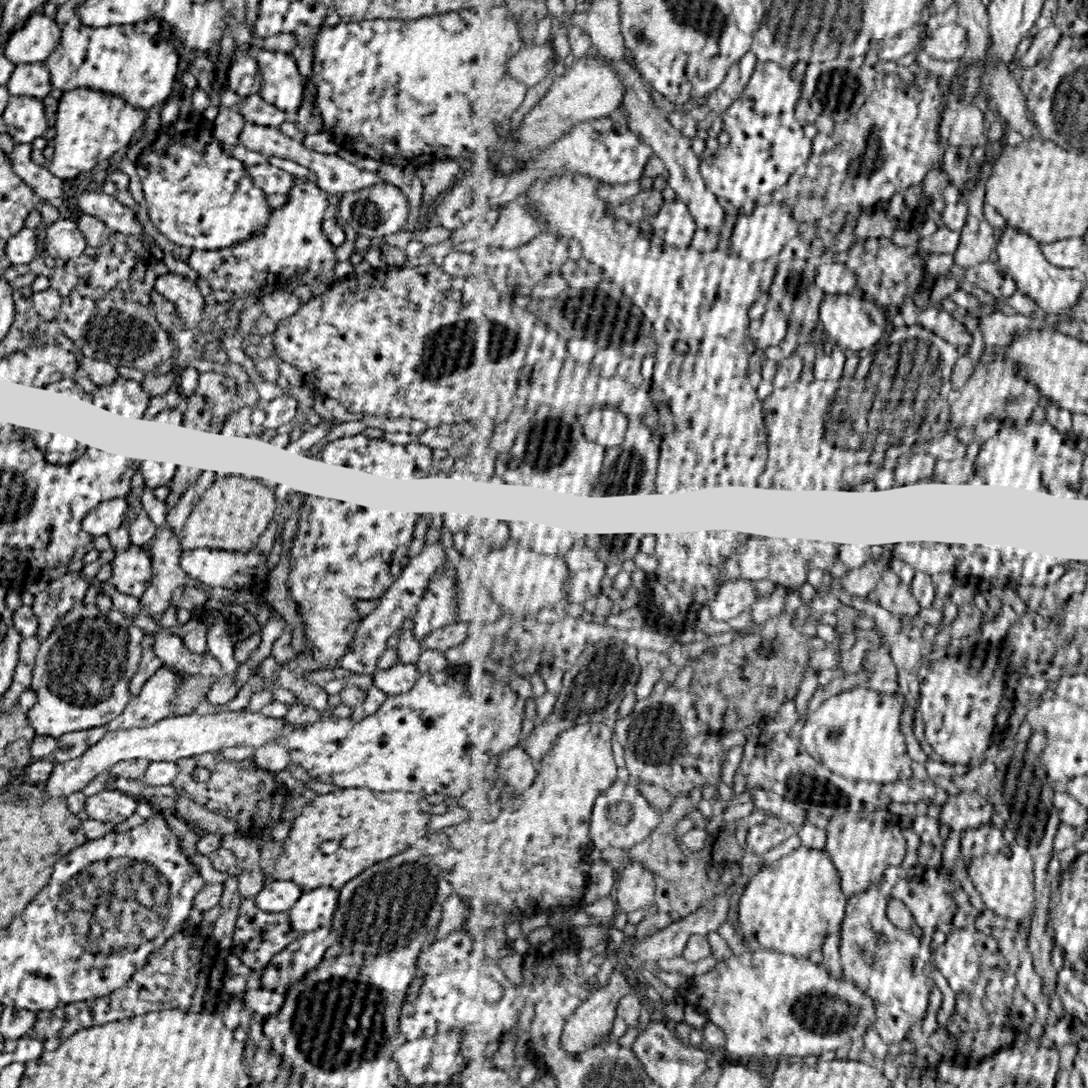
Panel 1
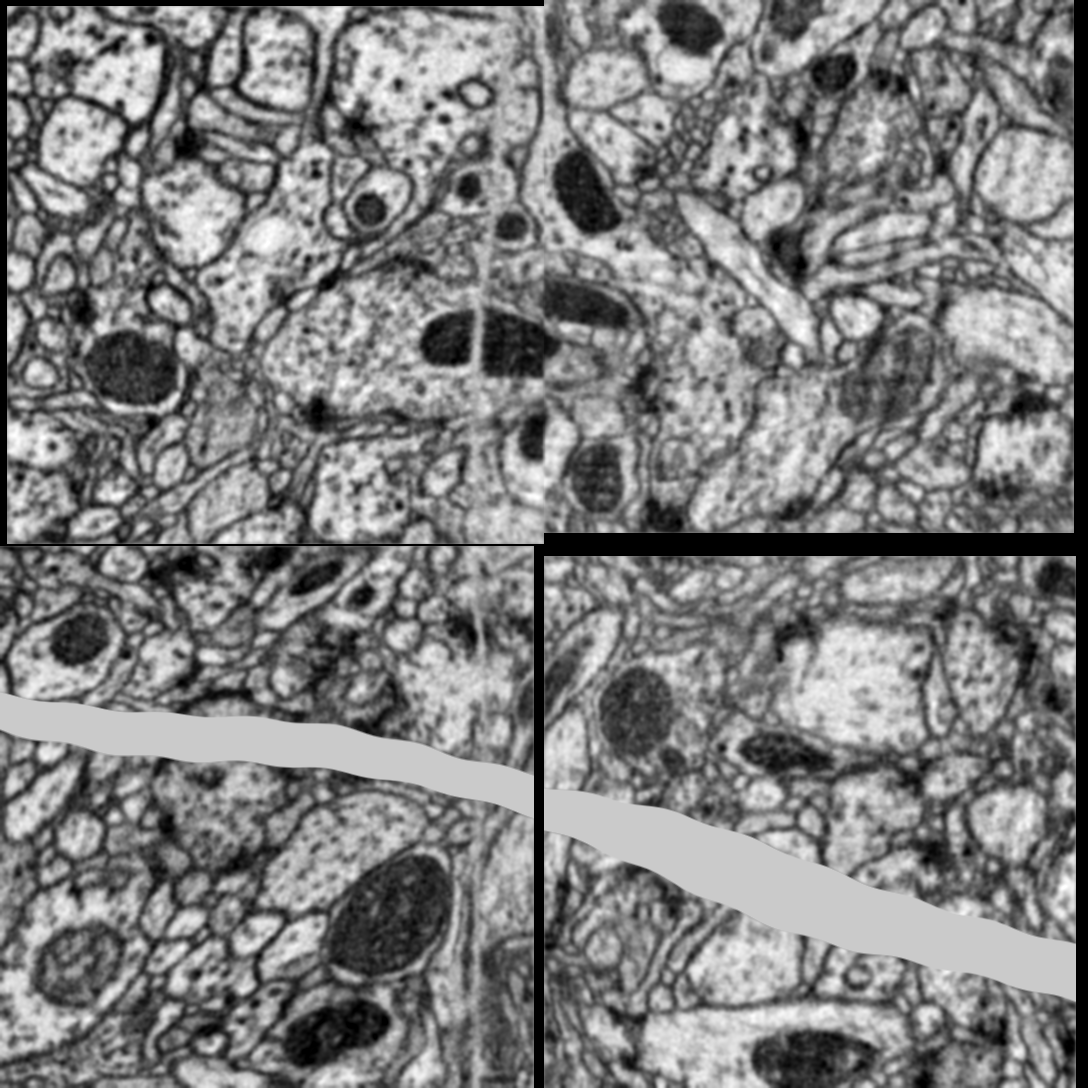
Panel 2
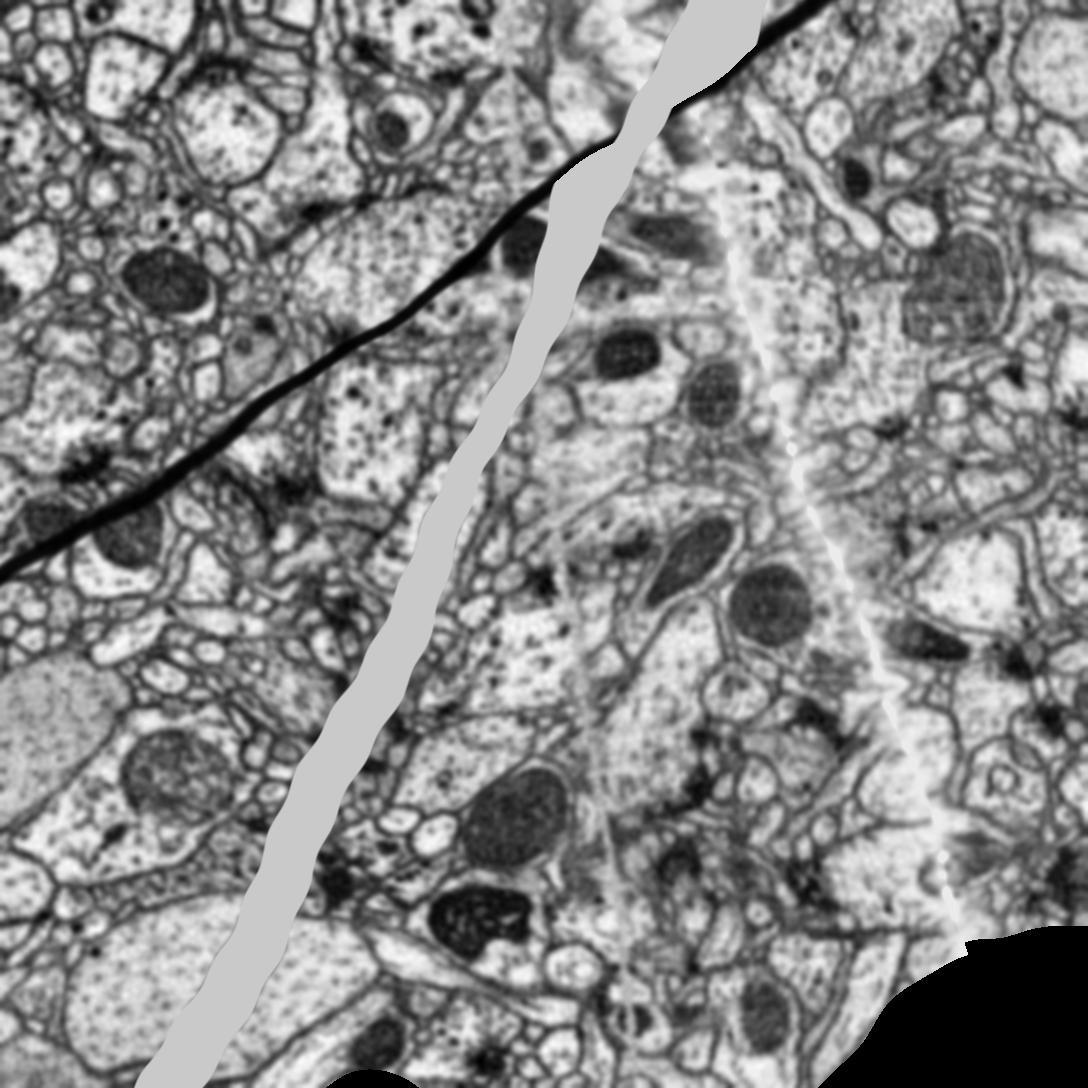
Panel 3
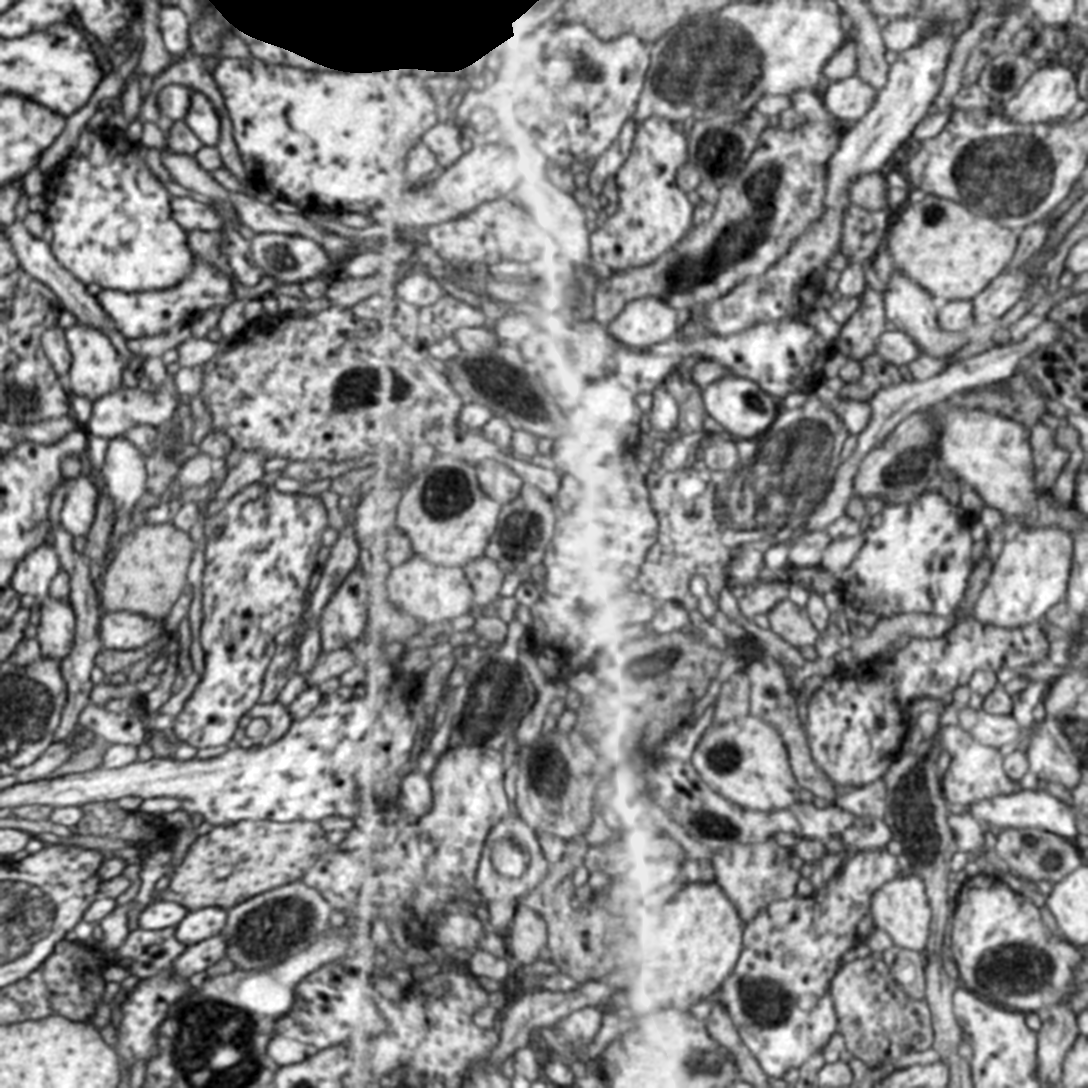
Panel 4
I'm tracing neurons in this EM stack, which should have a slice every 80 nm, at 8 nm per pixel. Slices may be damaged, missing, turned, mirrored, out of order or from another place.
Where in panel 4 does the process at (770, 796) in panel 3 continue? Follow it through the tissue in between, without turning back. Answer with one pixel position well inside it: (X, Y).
(530, 931)

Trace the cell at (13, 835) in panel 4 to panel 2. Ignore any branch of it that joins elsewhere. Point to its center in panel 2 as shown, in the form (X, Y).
(75, 835)

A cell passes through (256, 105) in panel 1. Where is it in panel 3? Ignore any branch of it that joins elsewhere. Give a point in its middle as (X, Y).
(262, 28)

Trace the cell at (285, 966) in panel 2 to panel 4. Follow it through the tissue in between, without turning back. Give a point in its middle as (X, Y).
(198, 925)

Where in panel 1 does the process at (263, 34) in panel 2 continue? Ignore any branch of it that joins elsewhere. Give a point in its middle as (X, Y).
(281, 85)

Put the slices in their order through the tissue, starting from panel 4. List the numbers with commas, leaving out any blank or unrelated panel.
4, 1, 3, 2

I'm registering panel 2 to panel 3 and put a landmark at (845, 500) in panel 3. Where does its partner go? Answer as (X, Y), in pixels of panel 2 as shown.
(721, 619)

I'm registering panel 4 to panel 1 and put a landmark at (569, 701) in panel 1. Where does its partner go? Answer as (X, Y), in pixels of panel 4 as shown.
(459, 722)

